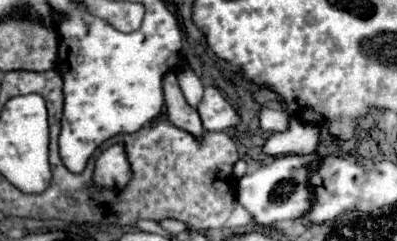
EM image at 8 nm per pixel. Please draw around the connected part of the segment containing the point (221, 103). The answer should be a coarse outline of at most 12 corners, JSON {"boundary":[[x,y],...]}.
{"boundary":[[217,87],[197,107],[207,131],[237,127],[241,115]]}

